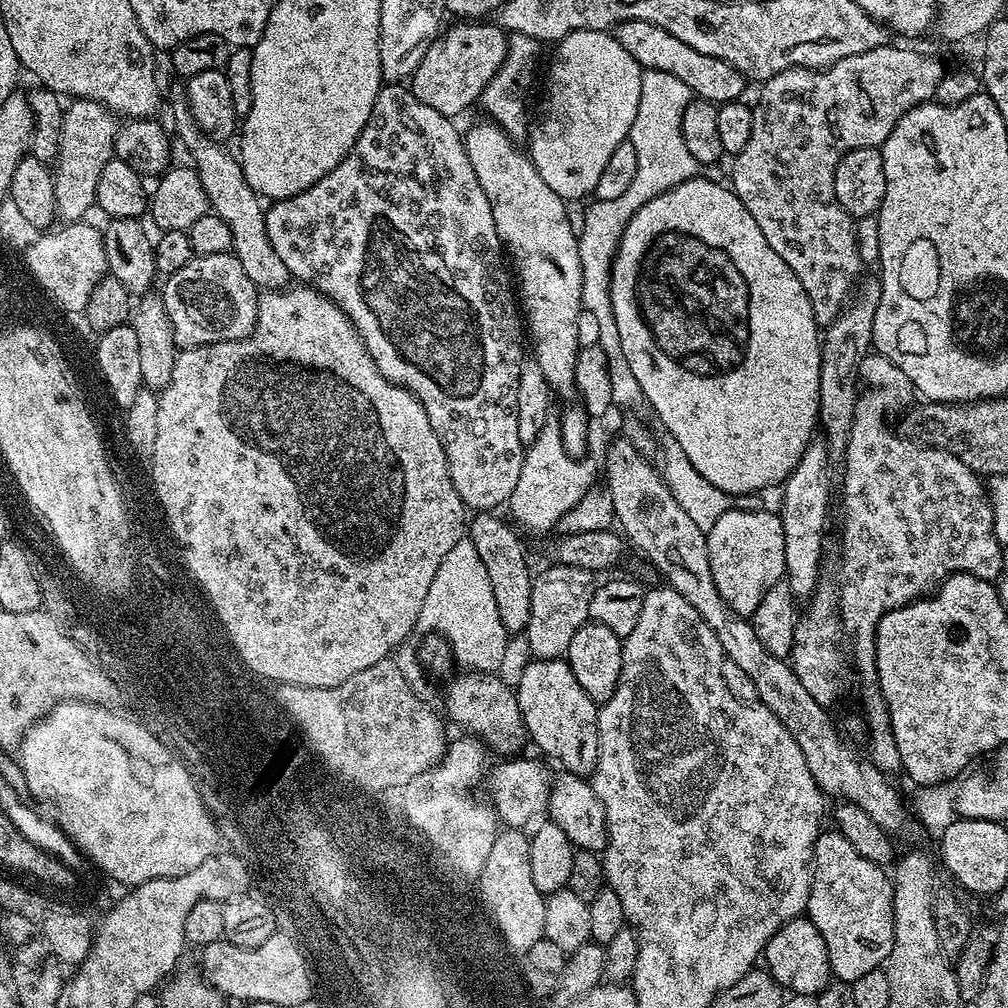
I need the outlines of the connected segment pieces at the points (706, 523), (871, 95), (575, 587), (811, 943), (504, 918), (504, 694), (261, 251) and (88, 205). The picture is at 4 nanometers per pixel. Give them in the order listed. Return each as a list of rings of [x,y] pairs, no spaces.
[[[661,429],[658,432],[658,450],[660,452],[660,460],[658,459],[661,476],[664,484],[678,501],[678,506],[685,511],[687,515],[694,521],[694,526],[707,532],[712,529],[714,523],[732,509],[754,510],[761,512],[767,504],[764,500],[765,495],[759,492],[751,492],[746,495],[728,495],[725,491],[718,489],[716,486],[710,485],[702,474],[698,473],[690,462],[690,458],[683,453],[682,446],[678,440],[674,438],[668,431]]]
[[[885,46],[866,50],[866,54],[854,54],[850,58],[842,58],[834,62],[830,67],[823,70],[819,68],[791,68],[782,70],[774,74],[770,79],[763,81],[759,85],[760,97],[752,108],[754,118],[754,130],[750,130],[750,142],[746,142],[746,150],[742,150],[732,163],[732,184],[731,191],[734,193],[738,203],[750,214],[754,227],[760,232],[762,238],[766,238],[768,250],[773,252],[776,258],[783,262],[784,267],[791,270],[792,275],[798,278],[800,291],[806,294],[810,305],[810,315],[816,319],[817,325],[828,326],[841,315],[840,307],[844,304],[844,299],[852,292],[852,287],[856,284],[856,279],[860,276],[862,261],[859,256],[859,244],[856,241],[856,226],[853,217],[849,216],[842,206],[836,203],[834,194],[834,170],[838,162],[846,153],[855,148],[880,148],[886,142],[890,130],[909,112],[911,108],[917,108],[920,104],[929,103],[936,95],[938,82],[943,78],[946,68],[942,66],[932,56],[923,56],[920,52],[915,52],[912,48],[892,48]]]
[[[553,563],[545,572],[537,571],[530,594],[530,622],[526,629],[528,648],[538,660],[558,660],[568,655],[570,641],[583,624],[589,623],[588,603],[597,581],[593,573],[573,564]]]
[[[807,918],[786,921],[764,947],[762,960],[763,963],[768,963],[765,964],[766,971],[773,976],[781,988],[797,996],[816,998],[833,979],[826,942],[818,926],[814,926],[814,922]]]
[[[507,826],[497,831],[494,846],[490,846],[490,854],[486,857],[486,866],[482,866],[478,892],[498,910],[500,925],[515,948],[528,948],[533,941],[544,939],[546,896],[534,886],[534,877],[530,874],[530,836],[527,831]]]
[[[468,670],[457,680],[448,684],[448,697],[444,700],[443,711],[448,711],[447,719],[464,728],[465,733],[471,734],[477,740],[483,740],[489,749],[501,748],[506,754],[516,754],[523,746],[524,740],[529,739],[528,732],[524,729],[524,715],[516,701],[516,694],[511,683],[499,680],[499,675],[491,672],[478,672]]]
[[[183,87],[172,92],[172,120],[176,123],[176,132],[180,135],[181,142],[188,147],[188,152],[192,155],[191,167],[195,168],[202,182],[202,190],[206,194],[211,211],[218,218],[222,218],[226,226],[230,226],[231,253],[238,258],[238,262],[242,262],[242,270],[246,270],[250,282],[254,282],[260,290],[283,290],[289,287],[292,280],[290,270],[286,270],[282,258],[274,254],[274,246],[270,246],[270,238],[266,238],[266,208],[261,197],[257,196],[256,191],[246,182],[239,159],[233,153],[231,156],[221,141],[211,140],[200,129],[198,122],[194,122]]]
[[[73,99],[65,107],[60,131],[60,153],[54,161],[53,183],[56,215],[61,221],[80,222],[87,217],[84,215],[88,211],[93,211],[102,166],[114,158],[117,129],[117,117],[103,104],[93,100]]]

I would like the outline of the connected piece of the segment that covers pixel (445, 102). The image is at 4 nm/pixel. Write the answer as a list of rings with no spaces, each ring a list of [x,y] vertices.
[[[458,22],[454,28],[441,31],[435,42],[428,47],[416,73],[410,77],[412,93],[418,102],[426,102],[430,110],[456,118],[459,112],[475,105],[484,88],[498,74],[508,53],[508,36],[495,22]]]

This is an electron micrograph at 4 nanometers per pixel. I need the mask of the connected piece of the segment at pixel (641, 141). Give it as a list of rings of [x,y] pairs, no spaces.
[[[651,70],[644,72],[638,114],[634,118],[634,126],[628,131],[628,139],[638,154],[638,174],[634,174],[634,182],[630,182],[634,209],[648,204],[656,196],[664,196],[674,186],[701,175],[701,164],[690,155],[690,150],[686,150],[686,142],[682,142],[682,114],[693,98],[686,82],[678,82],[674,74]]]

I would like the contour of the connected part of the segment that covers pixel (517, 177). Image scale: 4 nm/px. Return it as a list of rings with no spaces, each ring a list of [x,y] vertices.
[[[476,124],[469,132],[463,133],[462,139],[470,158],[470,166],[474,166],[478,186],[482,186],[482,190],[486,190],[486,198],[490,198],[490,210],[494,210],[494,226],[498,230],[498,238],[504,245],[507,259],[518,281],[518,304],[526,321],[526,336],[531,347],[532,344],[536,347],[534,363],[557,397],[571,397],[576,391],[576,355],[581,350],[578,342],[578,314],[583,302],[583,276],[582,264],[579,262],[579,242],[570,230],[566,202],[561,196],[554,194],[554,190],[550,190],[546,182],[542,182],[542,174],[538,174],[533,166],[532,157],[521,149],[520,153],[516,149],[519,147],[497,124]]]

